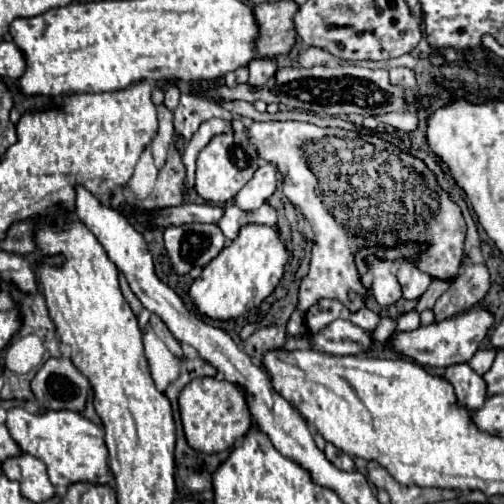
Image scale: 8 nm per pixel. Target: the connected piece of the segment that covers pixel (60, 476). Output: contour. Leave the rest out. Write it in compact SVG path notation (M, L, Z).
M15 406L7 412L7 428L23 452L45 462L53 486L67 486L69 482L111 482L103 430L79 412L47 410L29 414L23 406Z

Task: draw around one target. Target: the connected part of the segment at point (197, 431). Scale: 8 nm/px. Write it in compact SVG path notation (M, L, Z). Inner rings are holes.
M191 380L179 394L179 410L189 446L193 446L193 450L205 450L207 454L235 446L251 428L251 412L245 404L243 390L227 380Z

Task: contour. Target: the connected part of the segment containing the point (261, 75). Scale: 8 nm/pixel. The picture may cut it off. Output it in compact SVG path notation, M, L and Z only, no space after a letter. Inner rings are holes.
M253 58L249 62L249 84L251 86L261 86L275 72L277 72L277 60L275 58Z

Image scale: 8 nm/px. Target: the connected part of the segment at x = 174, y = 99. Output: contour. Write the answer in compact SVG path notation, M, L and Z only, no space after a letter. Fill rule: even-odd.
M167 82L167 84L165 84L165 102L163 102L163 104L165 104L169 110L175 110L177 102L179 102L179 88L177 88L177 84Z

